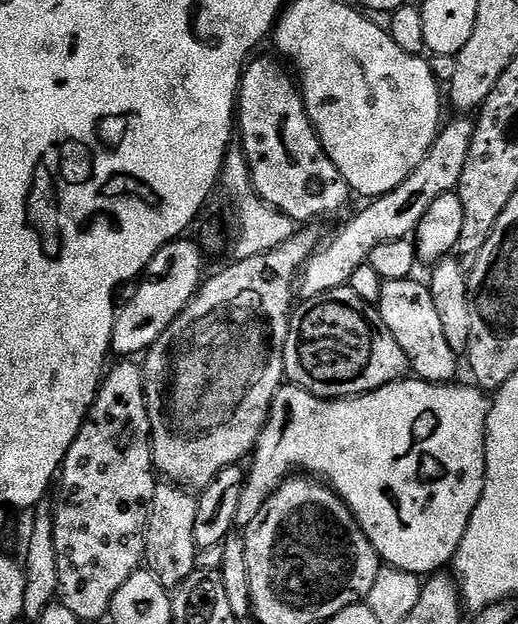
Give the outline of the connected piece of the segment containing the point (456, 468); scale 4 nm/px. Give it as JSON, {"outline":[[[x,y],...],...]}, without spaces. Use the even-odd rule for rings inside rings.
{"outline":[[[403,378],[371,392],[365,392],[362,396],[346,396],[343,400],[325,400],[324,397],[314,396],[297,384],[283,383],[272,398],[270,413],[248,464],[246,485],[242,487],[240,498],[246,496],[246,508],[262,508],[263,502],[281,486],[283,480],[293,477],[296,470],[302,474],[309,474],[333,488],[334,493],[350,507],[350,513],[364,530],[368,542],[372,542],[383,565],[412,572],[421,578],[445,569],[454,559],[456,550],[460,546],[460,538],[464,538],[464,530],[468,530],[468,522],[472,518],[472,510],[476,510],[476,502],[480,502],[480,494],[484,494],[486,473],[486,419],[490,413],[490,400],[483,389],[471,386],[469,383],[468,385],[458,383],[429,384],[427,380]]]}

